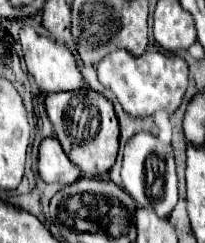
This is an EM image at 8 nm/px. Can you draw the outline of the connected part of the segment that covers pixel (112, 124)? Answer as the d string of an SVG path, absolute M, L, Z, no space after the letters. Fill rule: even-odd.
M83 87L79 91L47 95L45 109L53 123L55 137L67 157L71 157L71 163L75 163L83 175L103 177L113 167L119 149L119 121L113 105L93 89Z

